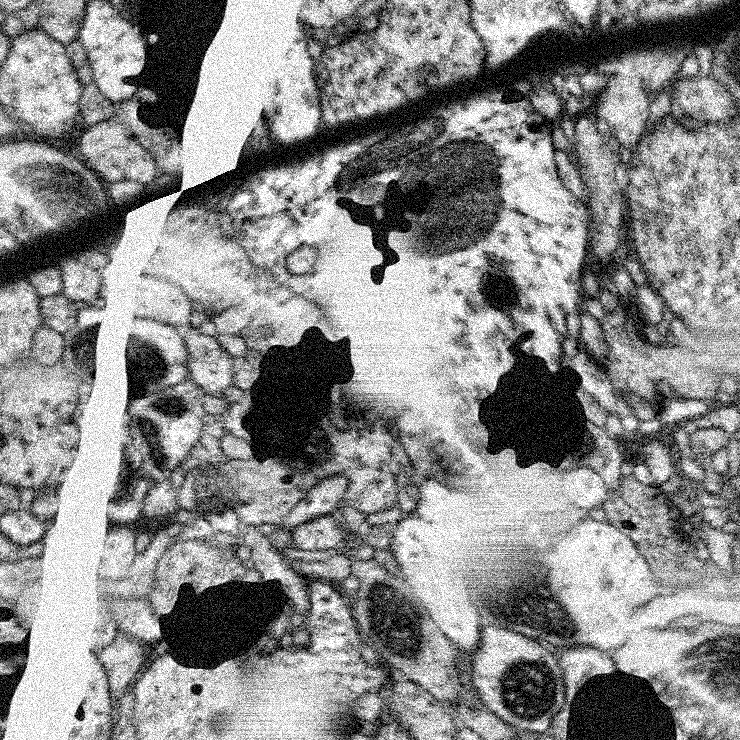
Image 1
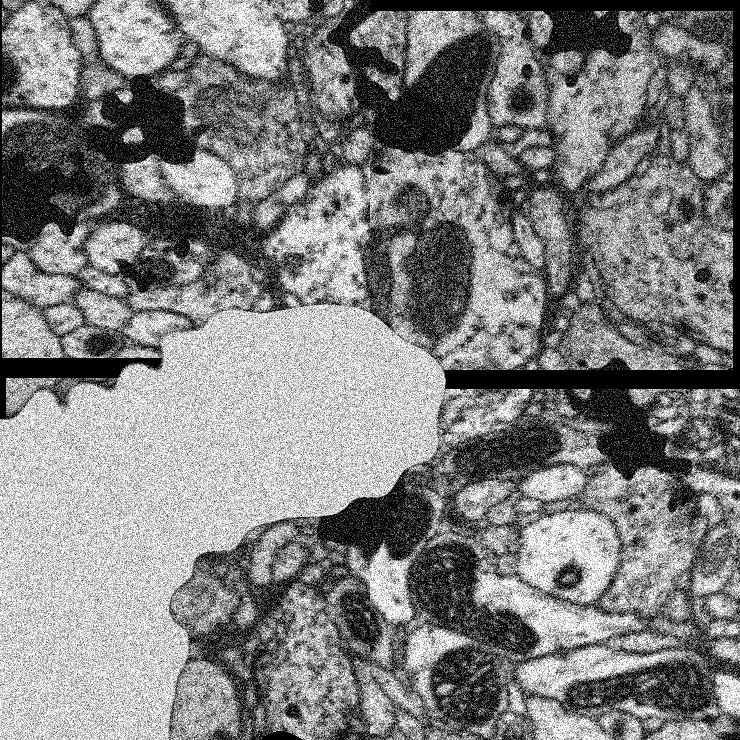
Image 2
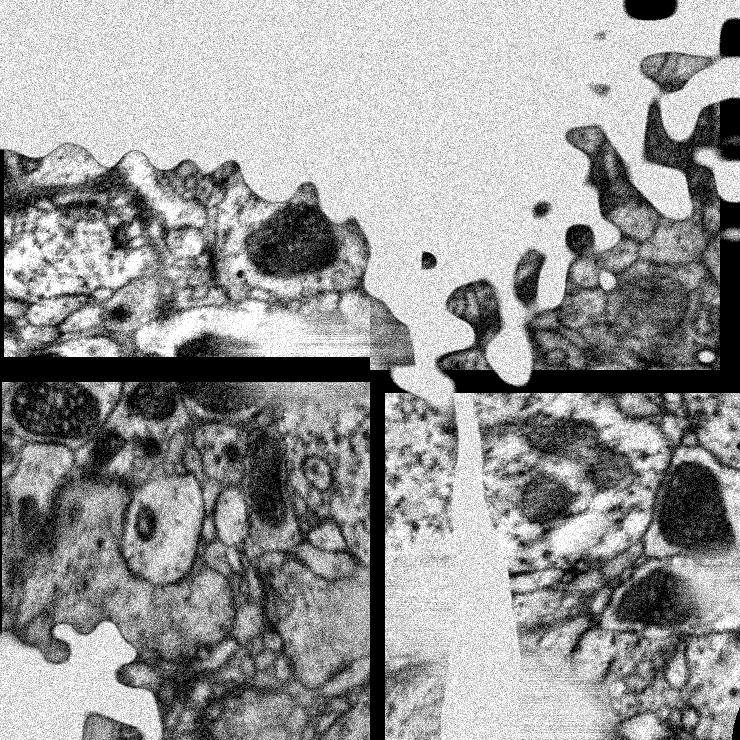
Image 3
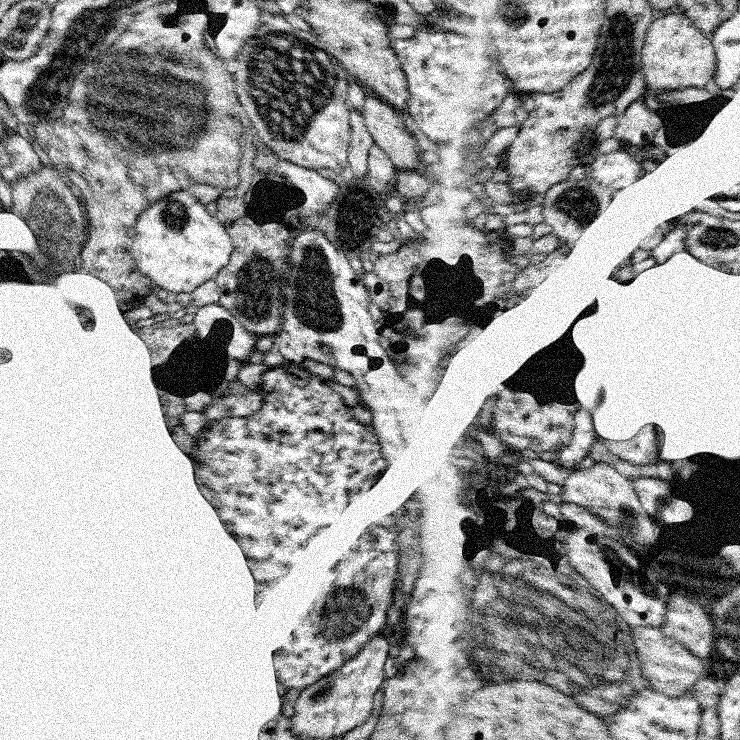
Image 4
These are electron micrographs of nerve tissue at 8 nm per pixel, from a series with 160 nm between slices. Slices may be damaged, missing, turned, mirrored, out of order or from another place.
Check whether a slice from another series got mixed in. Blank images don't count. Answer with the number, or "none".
none

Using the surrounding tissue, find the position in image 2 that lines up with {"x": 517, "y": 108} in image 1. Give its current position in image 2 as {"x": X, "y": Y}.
{"x": 481, "y": 182}

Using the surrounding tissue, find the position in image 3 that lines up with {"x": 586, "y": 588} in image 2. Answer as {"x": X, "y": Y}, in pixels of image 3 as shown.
{"x": 117, "y": 550}

